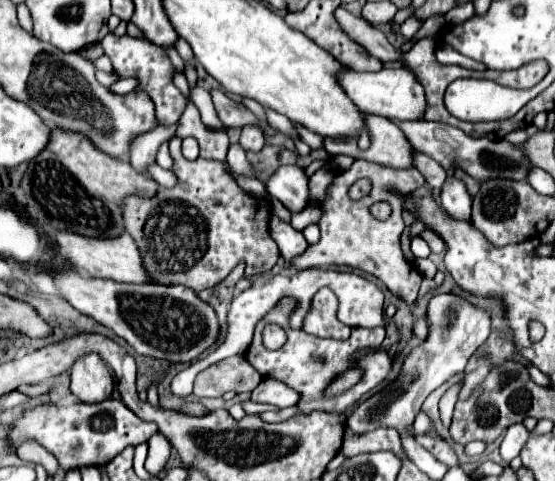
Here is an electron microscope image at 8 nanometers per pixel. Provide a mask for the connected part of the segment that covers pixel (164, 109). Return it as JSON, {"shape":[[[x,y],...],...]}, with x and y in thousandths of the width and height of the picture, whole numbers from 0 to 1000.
{"shape":[[[189,73],[182,81],[182,98],[189,106],[189,114],[200,123],[204,131],[204,143],[218,156],[218,160],[247,160],[250,164],[250,181],[258,189],[268,193],[268,202],[276,206],[279,214],[279,239],[283,239],[283,252],[286,260],[308,260],[308,256],[319,256],[323,243],[330,239],[333,222],[337,222],[337,206],[330,202],[330,193],[308,173],[308,127],[301,119],[301,110],[265,85],[265,81],[243,81],[243,77],[232,77],[232,73]]]}

